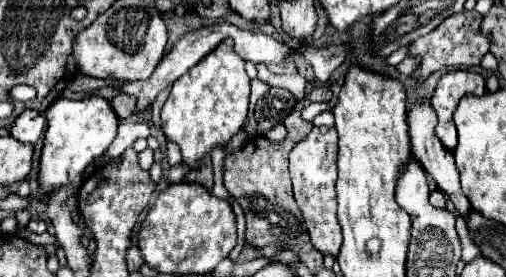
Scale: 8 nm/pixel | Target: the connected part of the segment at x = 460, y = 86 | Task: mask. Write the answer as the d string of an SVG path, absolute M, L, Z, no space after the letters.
M450 71L450 73L442 75L442 79L434 91L434 97L432 97L432 107L438 117L436 135L448 151L456 149L456 127L452 121L452 113L454 113L458 101L464 95L480 97L484 93L486 93L484 77L474 71Z

